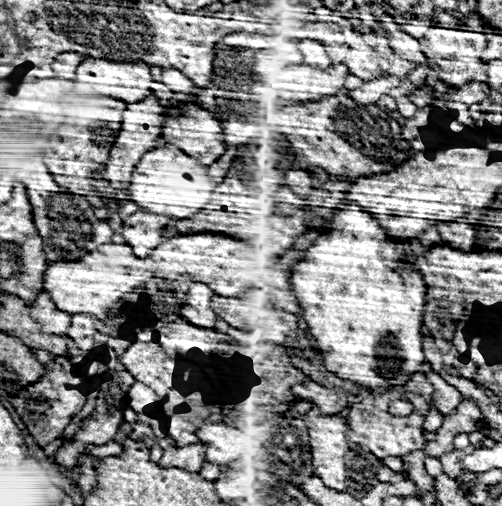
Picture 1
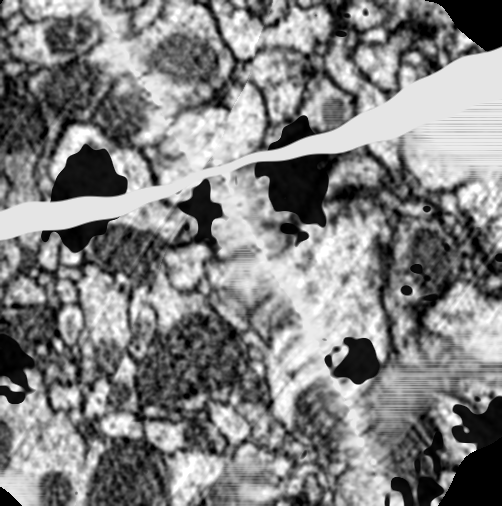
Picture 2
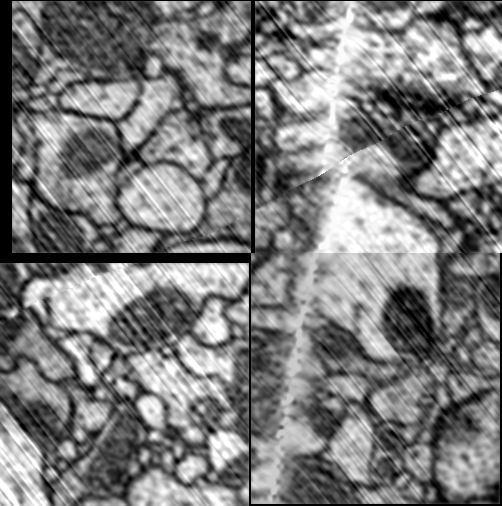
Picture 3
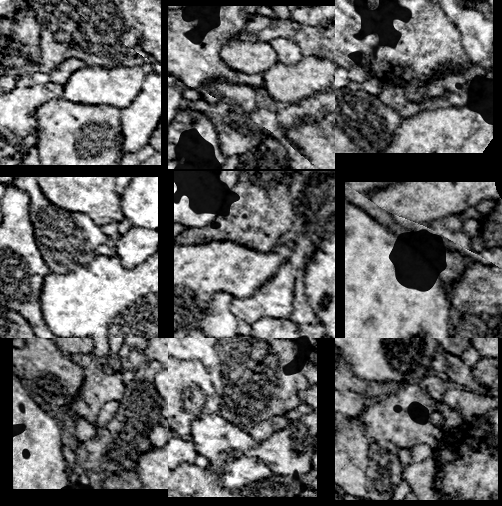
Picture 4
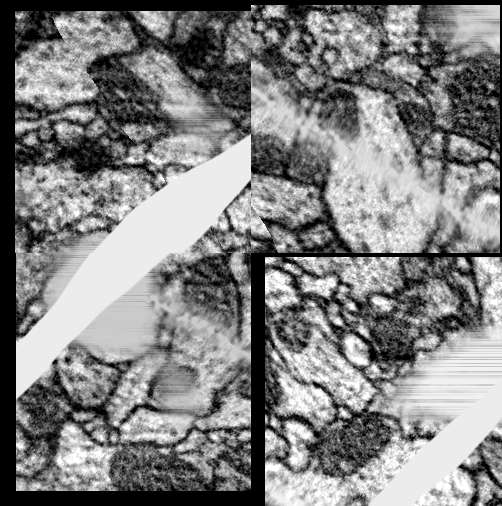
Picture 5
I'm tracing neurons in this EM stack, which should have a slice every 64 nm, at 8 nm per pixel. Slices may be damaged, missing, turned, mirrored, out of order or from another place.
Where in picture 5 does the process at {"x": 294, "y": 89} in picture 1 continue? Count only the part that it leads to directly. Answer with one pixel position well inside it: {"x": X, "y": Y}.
{"x": 192, "y": 149}

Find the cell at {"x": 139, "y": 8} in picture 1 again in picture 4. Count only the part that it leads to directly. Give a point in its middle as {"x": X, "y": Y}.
{"x": 105, "y": 14}

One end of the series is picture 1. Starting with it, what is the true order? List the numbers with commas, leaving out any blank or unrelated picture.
1, 5, 4, 3, 2

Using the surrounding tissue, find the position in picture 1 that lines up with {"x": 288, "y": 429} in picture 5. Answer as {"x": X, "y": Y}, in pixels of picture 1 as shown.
{"x": 208, "y": 321}

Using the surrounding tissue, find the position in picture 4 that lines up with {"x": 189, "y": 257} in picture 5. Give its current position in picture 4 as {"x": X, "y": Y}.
{"x": 88, "y": 277}

